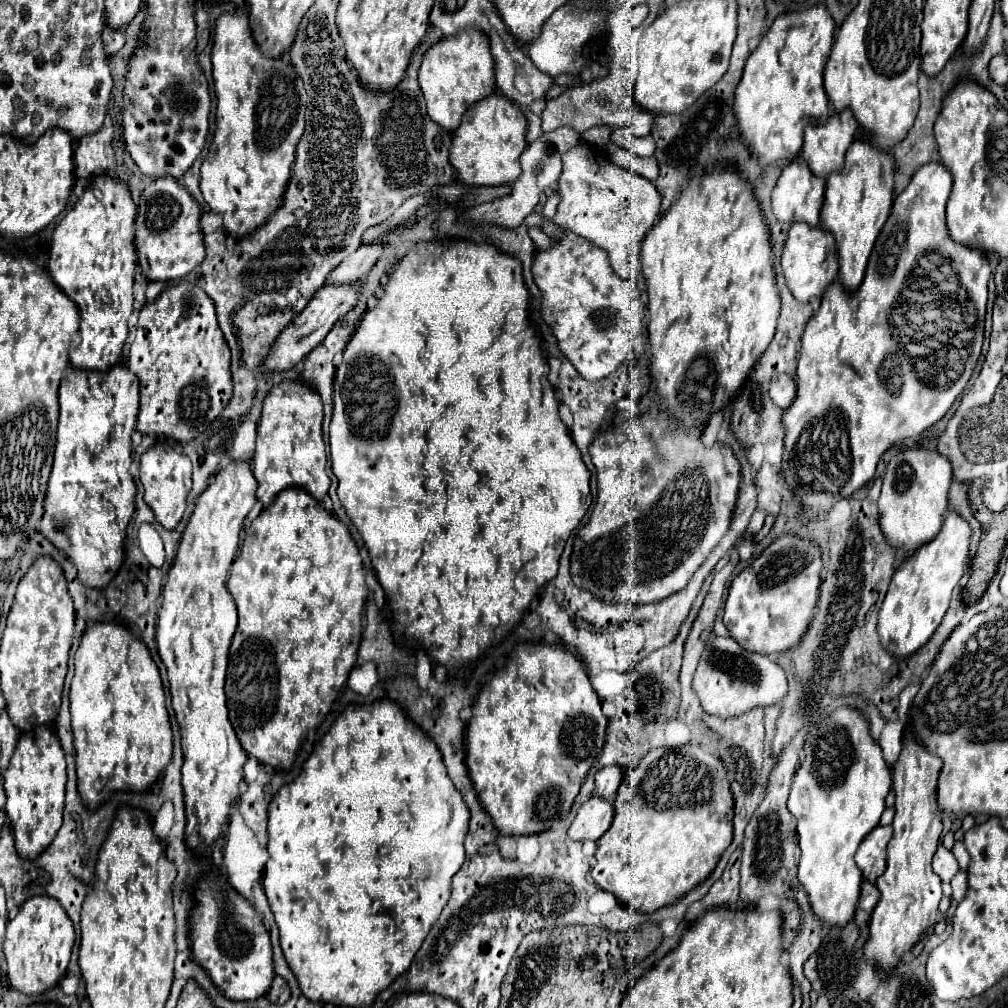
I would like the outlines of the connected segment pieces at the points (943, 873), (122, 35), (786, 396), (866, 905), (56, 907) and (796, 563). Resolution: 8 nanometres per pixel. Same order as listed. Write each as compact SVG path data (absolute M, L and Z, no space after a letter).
M940 844L938 850L936 850L936 854L934 854L932 868L942 878L942 882L950 882L954 878L954 874L958 872L958 862L956 862L954 854Z
M106 26L104 32L102 32L102 38L104 38L106 54L112 56L112 54L116 54L116 52L126 44L126 28L112 28L112 26Z
M774 376L772 384L770 384L770 398L774 400L774 404L778 404L782 410L786 410L794 398L796 398L796 382L792 376Z
M864 880L864 884L862 884L862 894L860 894L860 904L858 904L858 906L860 906L864 912L872 912L874 906L876 906L876 902L878 902L878 898L880 898L880 894L878 894L876 884Z
M32 896L32 900L26 900L6 928L4 954L8 962L10 988L28 996L42 994L48 988L54 988L66 974L72 946L74 926L60 902L52 900L50 896Z
M796 536L776 538L734 580L724 604L724 624L748 652L774 654L796 646L806 632L820 592L820 550Z

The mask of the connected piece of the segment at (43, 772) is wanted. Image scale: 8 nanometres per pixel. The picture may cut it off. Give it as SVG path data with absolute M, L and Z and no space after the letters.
M48 728L48 732L22 734L2 778L6 792L6 816L12 826L16 852L24 856L24 860L34 860L40 852L44 852L44 848L48 848L62 826L66 762L56 732Z

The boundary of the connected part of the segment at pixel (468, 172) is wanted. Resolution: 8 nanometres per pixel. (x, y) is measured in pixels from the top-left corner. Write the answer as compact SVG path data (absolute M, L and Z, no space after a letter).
M500 92L490 94L486 100L480 100L462 118L462 124L452 136L452 168L456 168L456 180L466 186L502 186L512 184L520 176L520 154L526 148L526 118L518 104L504 98Z

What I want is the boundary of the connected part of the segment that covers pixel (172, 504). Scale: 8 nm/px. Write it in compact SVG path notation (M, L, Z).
M154 444L140 460L140 480L144 484L144 500L152 508L156 520L164 528L174 530L186 512L186 498L192 488L192 464L188 456L176 452L170 444Z

